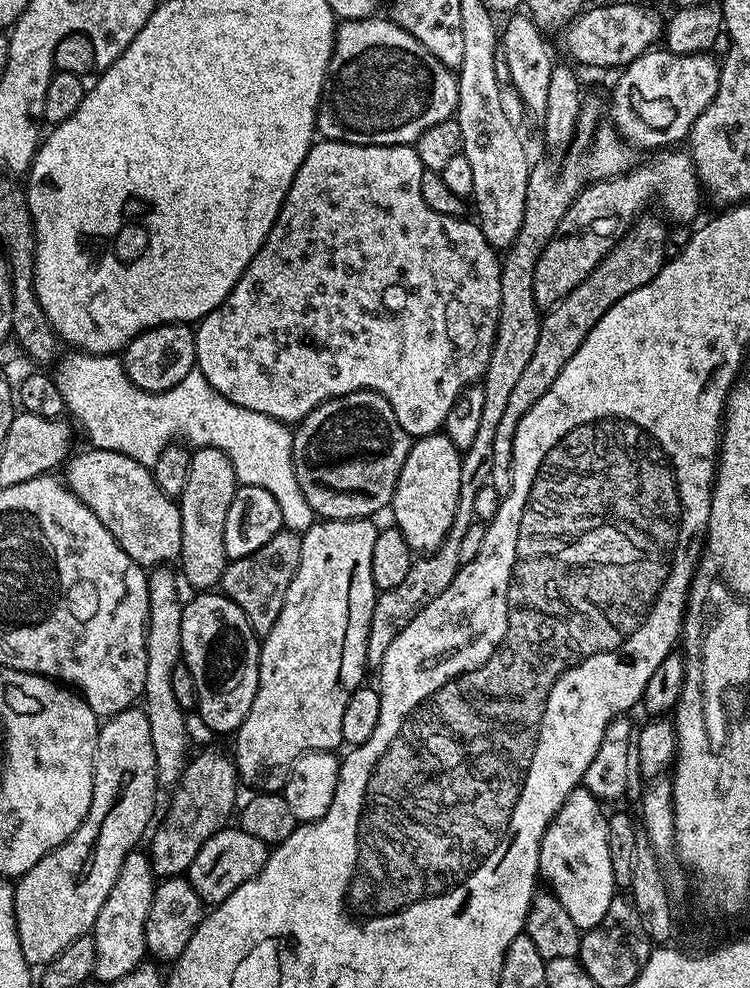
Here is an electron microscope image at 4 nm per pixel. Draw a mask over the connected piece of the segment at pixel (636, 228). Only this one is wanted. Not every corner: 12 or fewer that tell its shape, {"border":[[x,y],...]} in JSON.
{"border":[[647,216],[541,319],[494,434],[490,482],[510,494],[512,443],[598,318],[649,284],[665,221]]}

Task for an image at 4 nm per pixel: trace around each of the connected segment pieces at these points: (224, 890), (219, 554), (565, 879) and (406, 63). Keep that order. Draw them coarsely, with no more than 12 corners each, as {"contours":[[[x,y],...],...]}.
{"contours":[[[225,826],[186,878],[215,906],[264,869],[269,845]],[[196,448],[179,567],[212,590],[228,565],[226,510],[238,481],[221,448]],[[577,786],[540,847],[540,876],[581,930],[618,892],[608,816]],[[391,19],[340,20],[325,140],[415,145],[457,73]]]}

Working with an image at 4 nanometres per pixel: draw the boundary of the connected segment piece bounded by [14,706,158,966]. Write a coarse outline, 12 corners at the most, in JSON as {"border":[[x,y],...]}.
{"border":[[143,707],[100,724],[86,818],[14,884],[49,964],[91,933],[158,785]]}

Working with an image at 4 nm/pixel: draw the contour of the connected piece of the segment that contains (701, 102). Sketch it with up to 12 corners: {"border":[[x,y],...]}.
{"border":[[649,50],[619,73],[629,145],[685,139],[720,81],[712,54]]}

